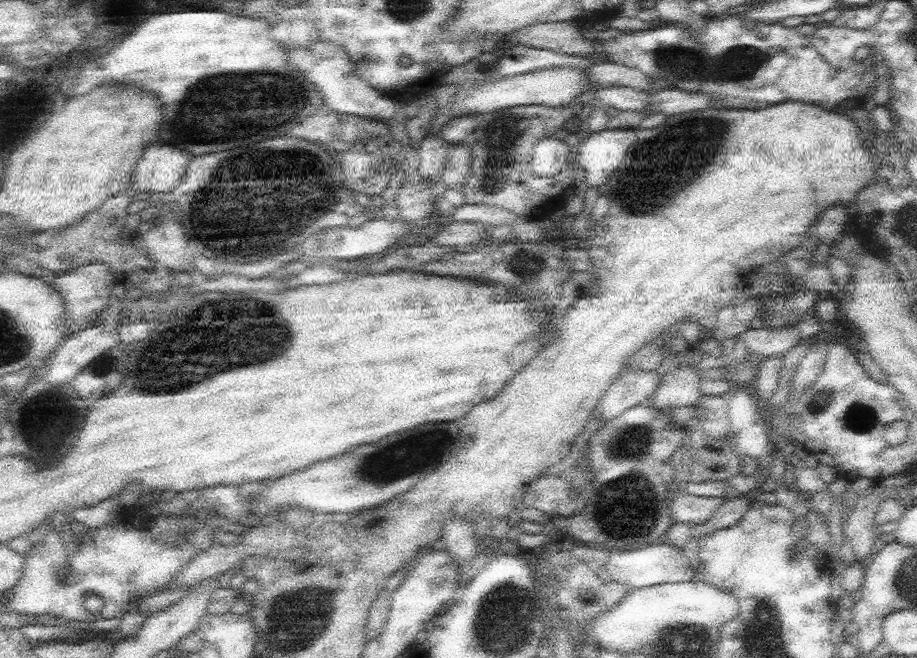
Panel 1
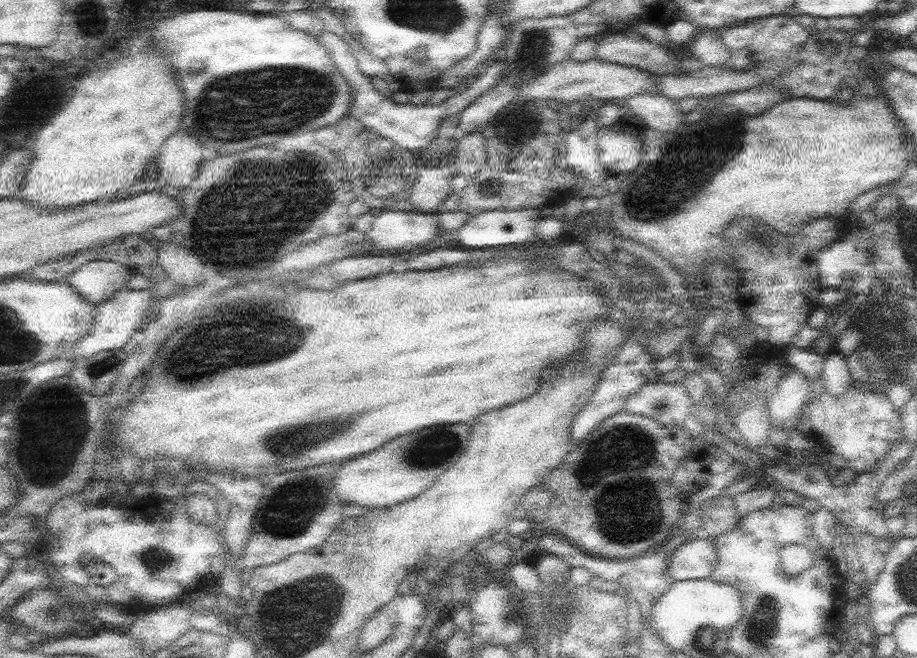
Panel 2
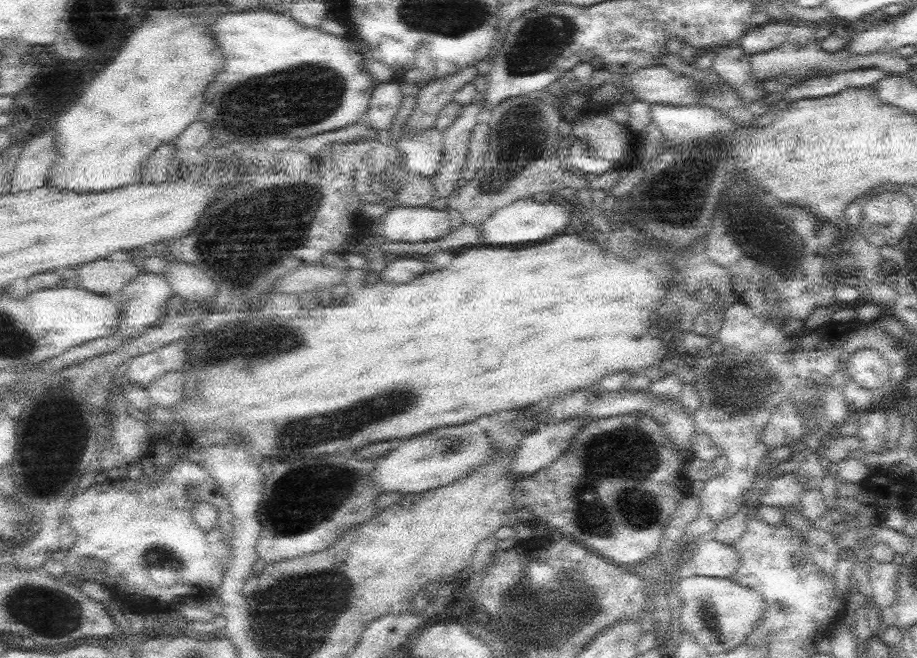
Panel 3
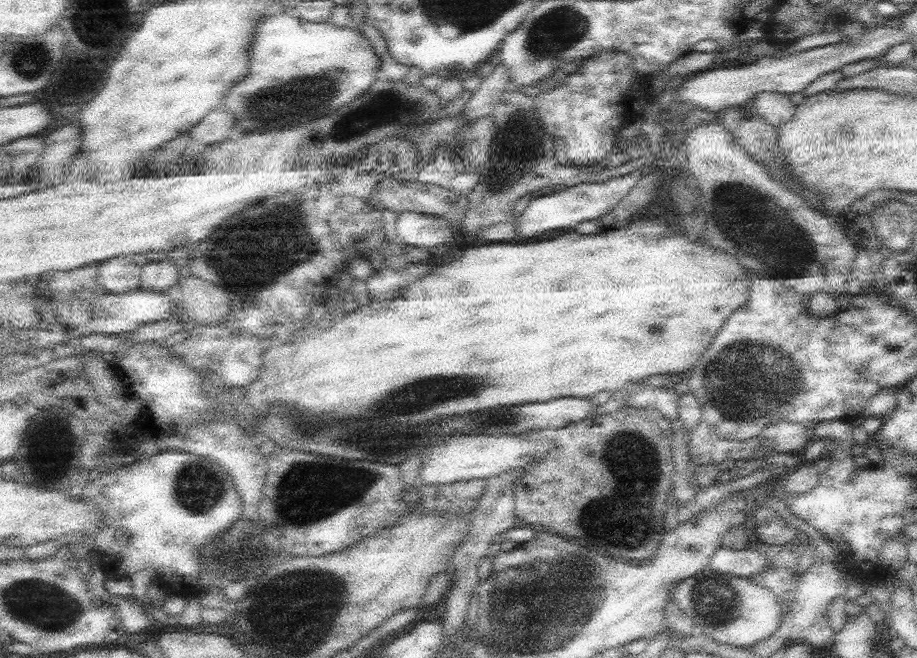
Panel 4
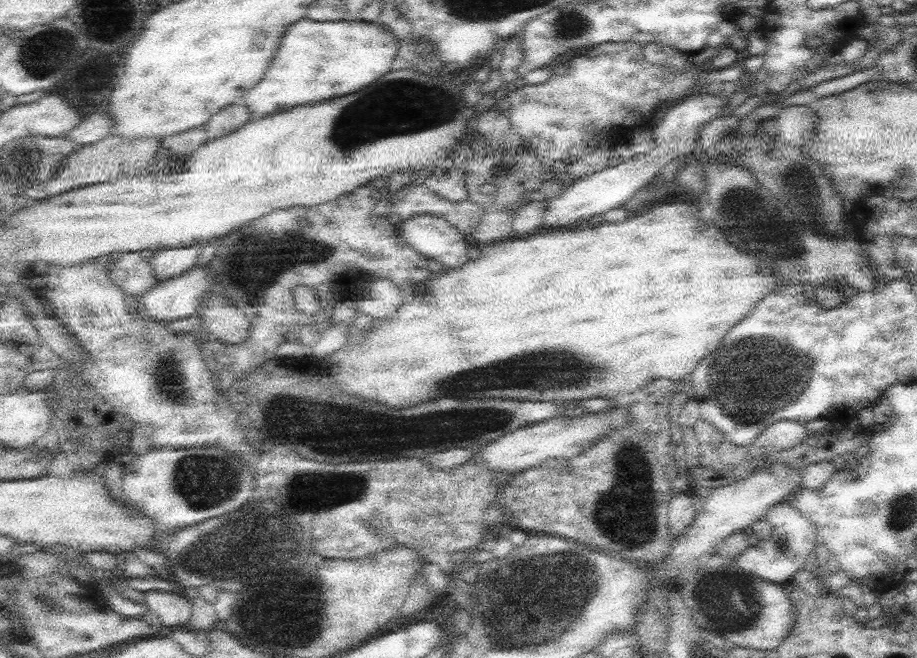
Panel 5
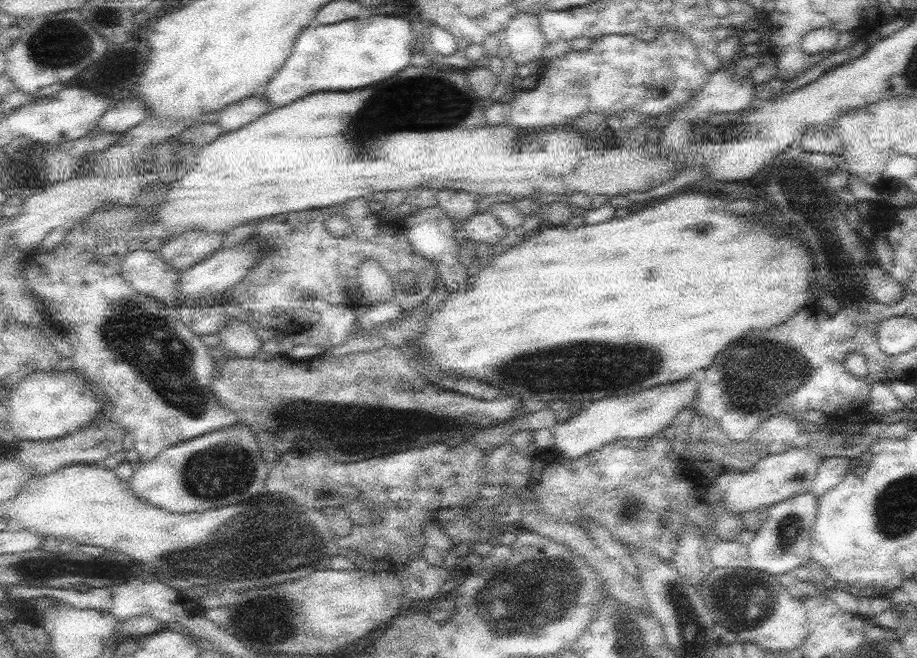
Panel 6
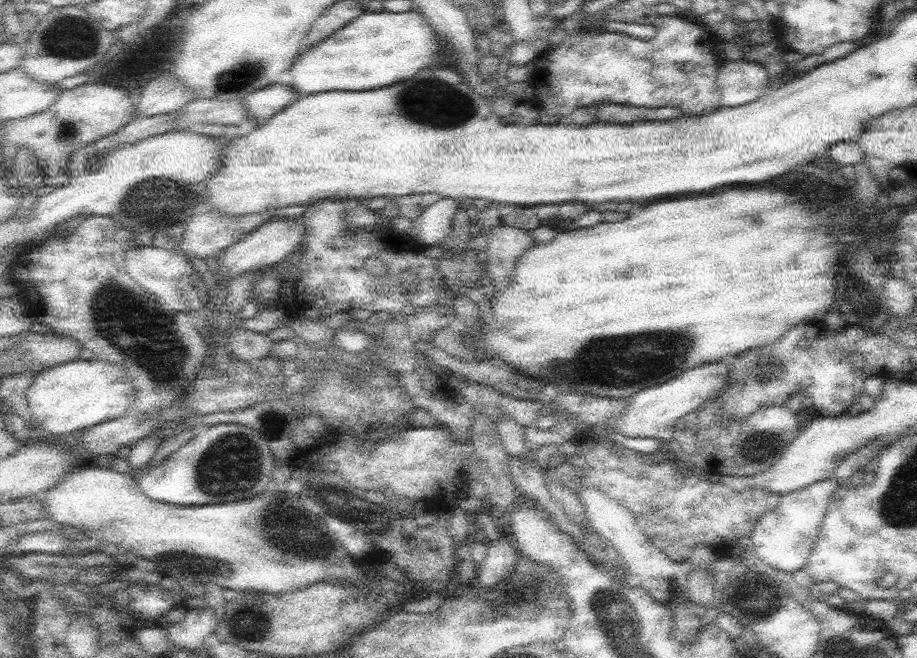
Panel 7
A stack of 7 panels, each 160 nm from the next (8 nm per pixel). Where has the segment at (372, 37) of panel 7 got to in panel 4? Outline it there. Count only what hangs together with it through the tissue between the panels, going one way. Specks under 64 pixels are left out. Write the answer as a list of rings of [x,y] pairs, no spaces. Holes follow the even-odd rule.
[[[284,12],[284,16],[268,16],[258,26],[258,36],[254,38],[250,50],[250,74],[246,80],[232,87],[223,104],[236,116],[236,126],[229,135],[232,140],[250,130],[281,129],[300,122],[310,122],[333,110],[350,104],[354,98],[364,96],[364,92],[376,82],[381,73],[381,58],[371,40],[357,24],[339,27],[330,21],[308,22],[304,18],[294,18]]]

